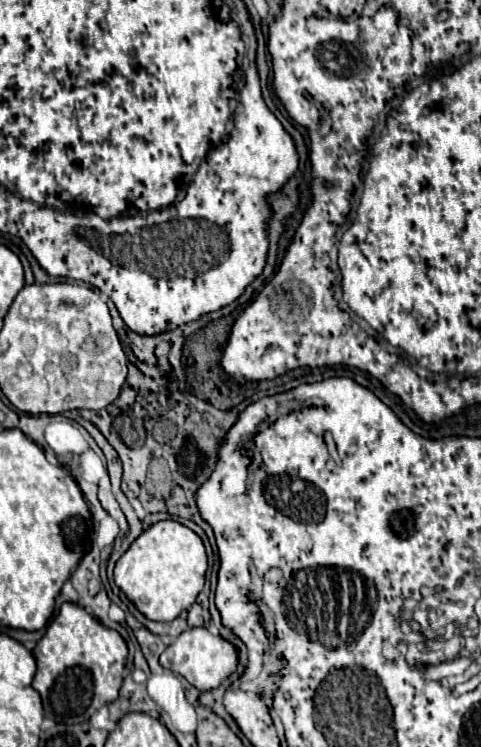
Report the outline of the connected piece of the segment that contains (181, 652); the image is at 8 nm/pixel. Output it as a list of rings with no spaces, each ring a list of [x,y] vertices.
[[[190,628],[182,632],[172,646],[168,646],[160,654],[160,666],[168,668],[176,674],[182,674],[194,688],[200,692],[218,688],[224,678],[228,678],[238,664],[238,654],[232,644],[228,644],[224,638],[210,634],[206,628]]]

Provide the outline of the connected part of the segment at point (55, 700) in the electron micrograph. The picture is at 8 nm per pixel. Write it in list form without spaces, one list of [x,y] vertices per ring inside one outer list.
[[[72,602],[62,604],[32,654],[38,666],[32,686],[42,696],[46,718],[62,724],[80,724],[100,706],[118,698],[128,654],[126,642],[116,630],[102,626],[82,606]]]

